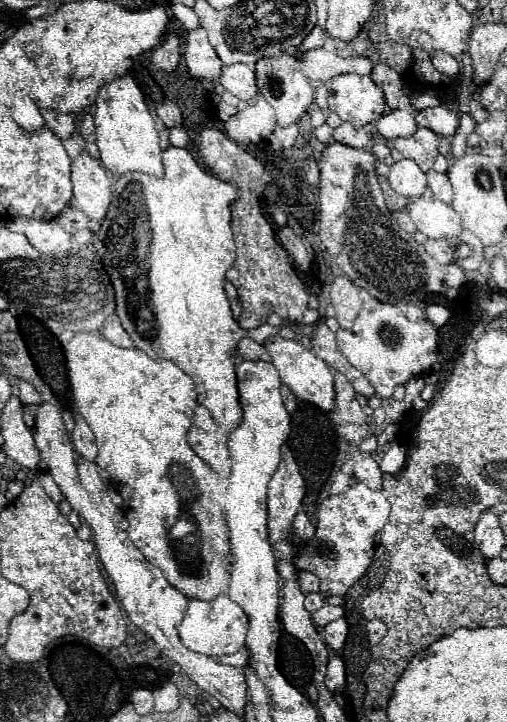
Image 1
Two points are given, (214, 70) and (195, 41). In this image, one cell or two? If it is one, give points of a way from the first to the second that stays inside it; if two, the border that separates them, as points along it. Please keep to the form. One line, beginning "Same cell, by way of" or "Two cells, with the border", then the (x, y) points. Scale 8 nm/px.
Same cell, by way of (200, 57)

